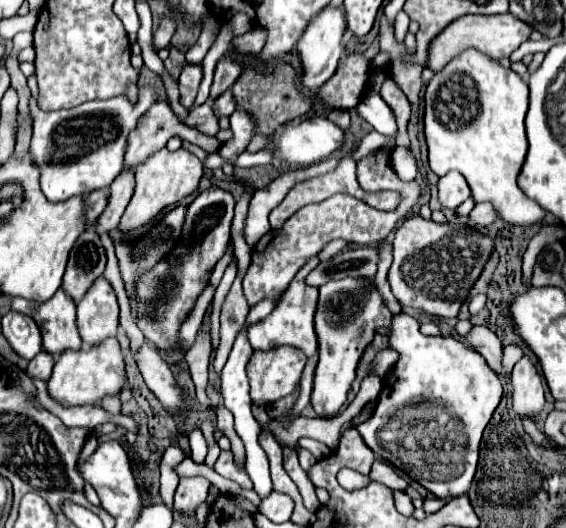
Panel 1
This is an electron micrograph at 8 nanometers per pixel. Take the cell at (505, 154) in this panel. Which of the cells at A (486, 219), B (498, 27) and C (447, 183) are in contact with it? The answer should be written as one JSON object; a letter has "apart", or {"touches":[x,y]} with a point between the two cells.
{"A":{"touches":[492,204]},"B":{"touches":[469,48]},"C":{"touches":[462,176]}}

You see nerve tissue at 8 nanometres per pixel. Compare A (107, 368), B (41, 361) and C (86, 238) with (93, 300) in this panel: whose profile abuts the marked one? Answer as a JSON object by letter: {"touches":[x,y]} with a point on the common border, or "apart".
{"A":{"touches":[100,343]},"B":"apart","C":{"touches":[88,289]}}

